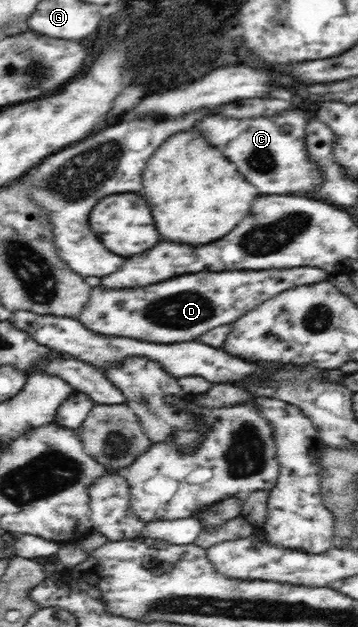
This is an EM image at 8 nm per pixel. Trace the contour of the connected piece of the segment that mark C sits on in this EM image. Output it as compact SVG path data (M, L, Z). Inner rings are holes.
M288 110L274 114L274 118L224 118L224 116L208 116L200 122L196 122L196 130L212 142L232 164L236 164L236 170L258 188L260 194L290 194L290 192L310 192L316 190L323 181L319 166L311 161L307 153L307 142L305 142L305 130L309 123L308 118L302 110Z

